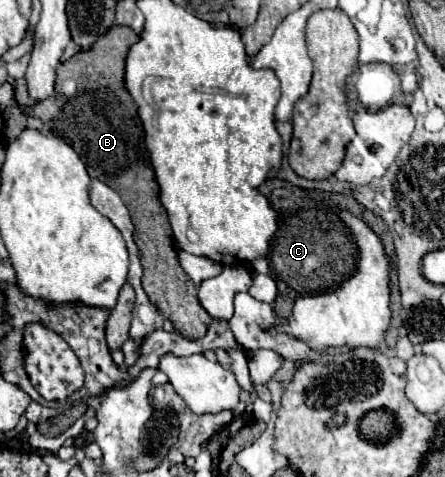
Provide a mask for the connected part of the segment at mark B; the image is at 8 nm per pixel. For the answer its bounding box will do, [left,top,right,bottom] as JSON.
[27,24,211,340]

